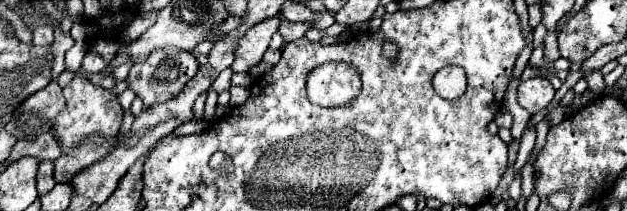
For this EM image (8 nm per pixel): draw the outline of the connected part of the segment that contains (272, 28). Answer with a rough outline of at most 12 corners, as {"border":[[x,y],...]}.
{"border":[[276,17],[252,25],[234,45],[234,73],[248,73],[262,61]]}

